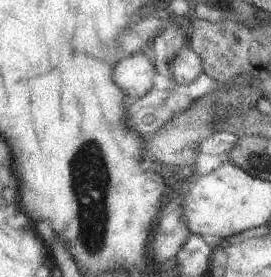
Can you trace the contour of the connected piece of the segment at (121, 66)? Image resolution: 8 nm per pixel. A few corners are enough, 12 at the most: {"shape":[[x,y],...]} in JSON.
{"shape":[[141,52],[117,61],[111,82],[130,100],[153,85],[155,67]]}

